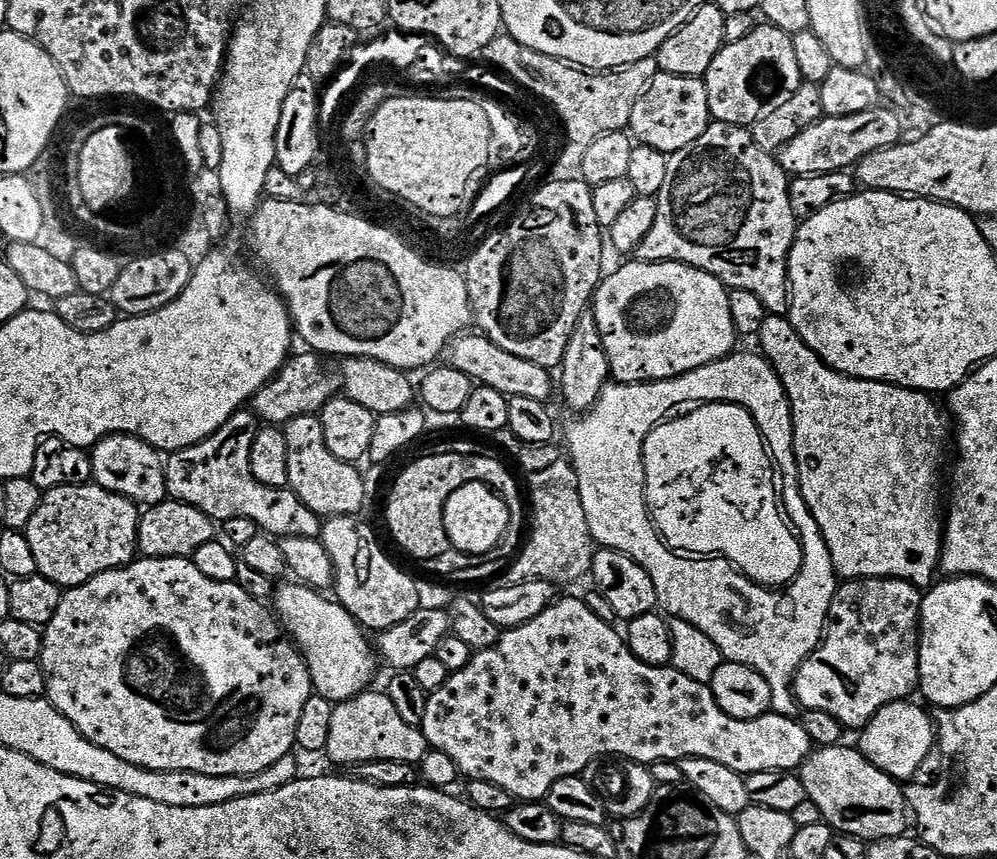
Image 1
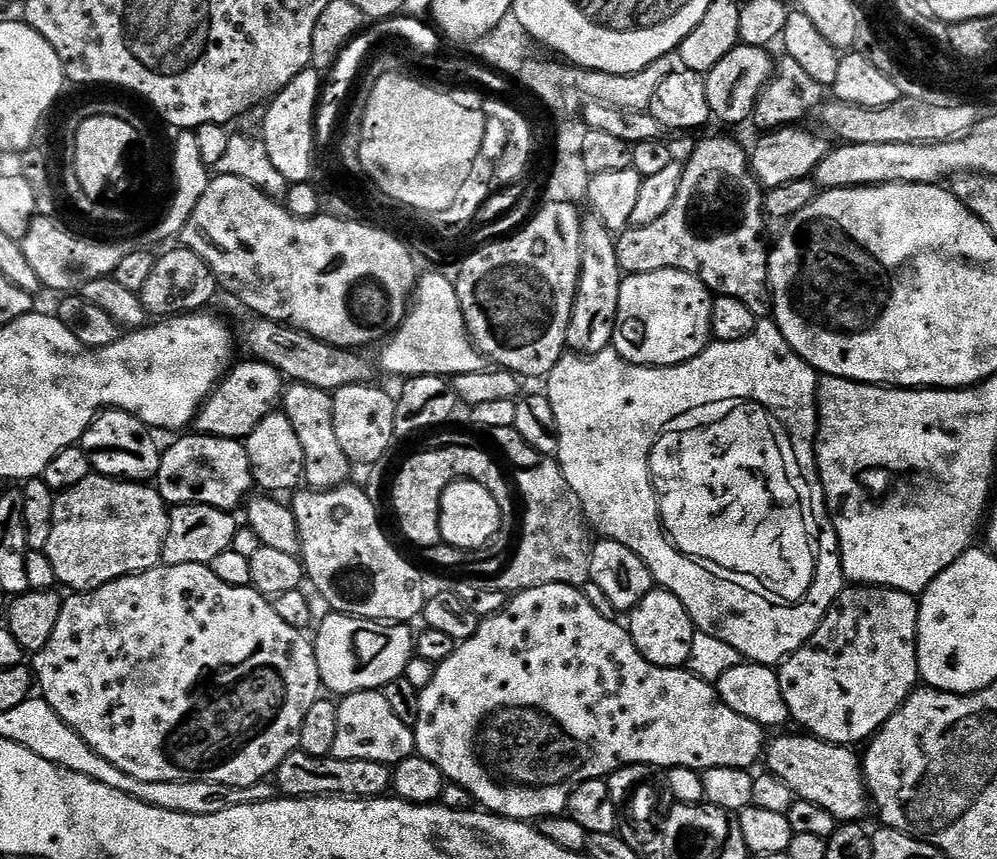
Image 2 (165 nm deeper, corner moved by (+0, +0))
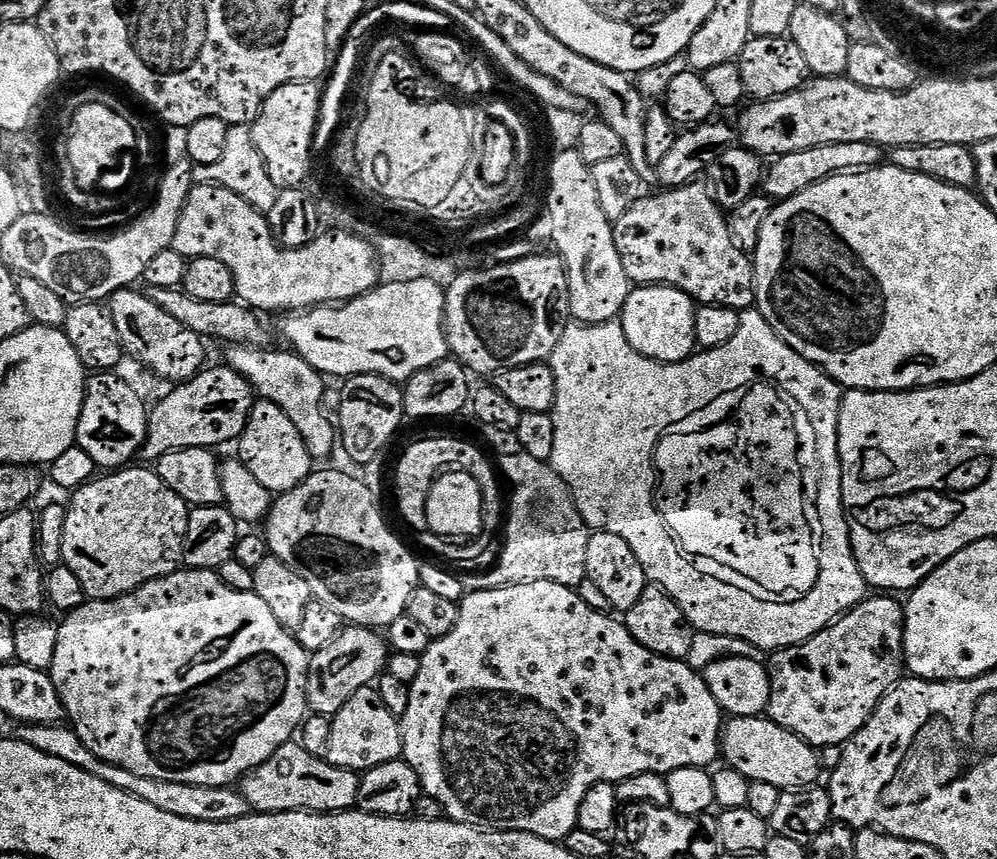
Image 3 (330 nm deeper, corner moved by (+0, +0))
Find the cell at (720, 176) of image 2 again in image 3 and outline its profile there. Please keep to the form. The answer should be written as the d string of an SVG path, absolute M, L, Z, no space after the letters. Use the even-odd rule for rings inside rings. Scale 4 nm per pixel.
M700 182L684 184L675 190L661 191L661 196L646 194L622 218L614 222L614 238L622 266L633 285L665 284L682 290L697 305L717 304L737 310L748 310L756 302L756 270L749 253L733 239L729 217L716 203L715 196Z

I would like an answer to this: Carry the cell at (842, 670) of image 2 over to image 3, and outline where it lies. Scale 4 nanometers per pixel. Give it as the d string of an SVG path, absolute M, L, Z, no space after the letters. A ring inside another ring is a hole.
M869 595L857 608L840 617L805 644L771 653L766 667L772 693L767 715L778 726L801 736L817 750L843 746L863 728L881 700L900 683L906 672L904 662L904 610L895 595Z

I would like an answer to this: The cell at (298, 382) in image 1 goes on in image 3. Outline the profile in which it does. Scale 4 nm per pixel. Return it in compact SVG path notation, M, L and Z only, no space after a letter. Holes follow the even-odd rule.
M205 367L193 380L177 384L148 414L148 436L140 449L139 459L155 462L174 450L183 448L219 449L219 444L239 441L252 413L254 389L248 379L233 368Z

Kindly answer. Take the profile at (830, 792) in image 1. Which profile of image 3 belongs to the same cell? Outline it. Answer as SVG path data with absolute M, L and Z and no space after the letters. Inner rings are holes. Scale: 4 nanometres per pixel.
M763 715L733 716L722 729L723 763L738 770L749 782L766 782L766 786L774 786L780 793L813 787L819 781L820 756L801 736Z

